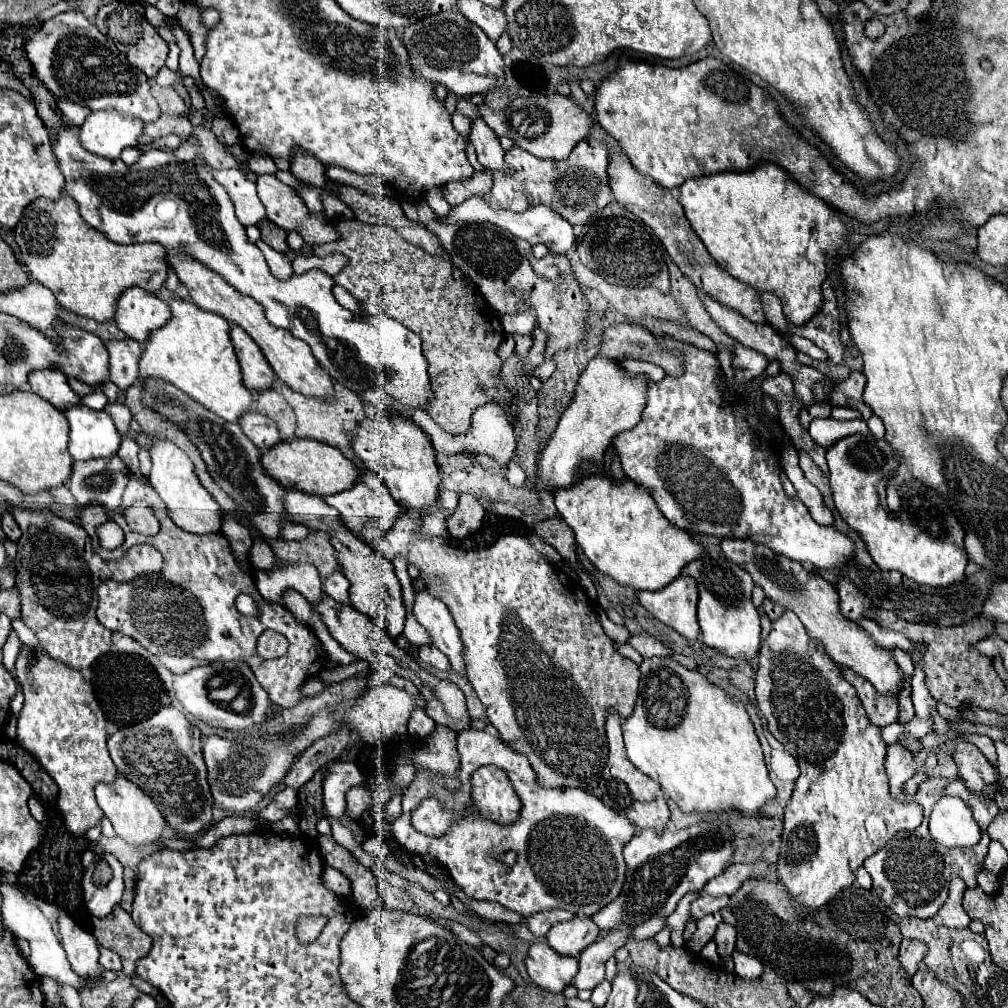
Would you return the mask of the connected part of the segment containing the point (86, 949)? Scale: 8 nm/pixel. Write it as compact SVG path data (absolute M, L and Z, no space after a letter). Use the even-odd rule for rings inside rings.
M60 909L58 915L58 931L74 971L78 971L82 977L94 977L98 981L102 967L98 967L98 943L94 935L80 927L64 909Z

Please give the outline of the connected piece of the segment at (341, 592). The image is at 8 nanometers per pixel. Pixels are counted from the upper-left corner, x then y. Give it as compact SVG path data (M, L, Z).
M334 571L332 575L328 575L324 579L324 585L322 585L324 593L332 599L336 599L338 603L346 603L350 605L350 595L348 595L348 579L342 575L342 571Z

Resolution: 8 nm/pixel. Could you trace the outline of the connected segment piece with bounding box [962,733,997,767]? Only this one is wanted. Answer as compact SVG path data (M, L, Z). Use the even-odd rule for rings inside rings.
M962 733L968 739L972 741L976 747L984 754L988 761L994 766L997 767L997 755L994 746L994 742L991 738L983 735L967 735Z

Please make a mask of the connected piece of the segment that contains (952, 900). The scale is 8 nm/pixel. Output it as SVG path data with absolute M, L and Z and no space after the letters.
M954 875L950 879L950 891L948 891L948 899L946 903L940 907L940 915L942 915L942 923L946 927L968 927L970 925L970 917L966 913L966 909L962 907L962 897L966 891L966 883Z

